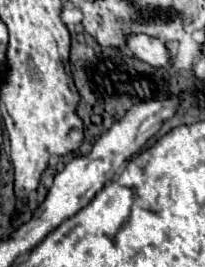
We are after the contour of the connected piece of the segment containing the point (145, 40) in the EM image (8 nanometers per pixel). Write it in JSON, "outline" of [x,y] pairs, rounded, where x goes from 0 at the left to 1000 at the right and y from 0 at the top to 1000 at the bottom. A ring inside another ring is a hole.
{"outline":[[[639,131],[620,146],[620,176],[678,228],[727,236],[737,251],[815,251],[824,243],[824,191],[815,191],[815,176],[805,176],[805,161],[785,161],[756,139]],[[659,154],[678,154],[678,161],[659,169]]]}

